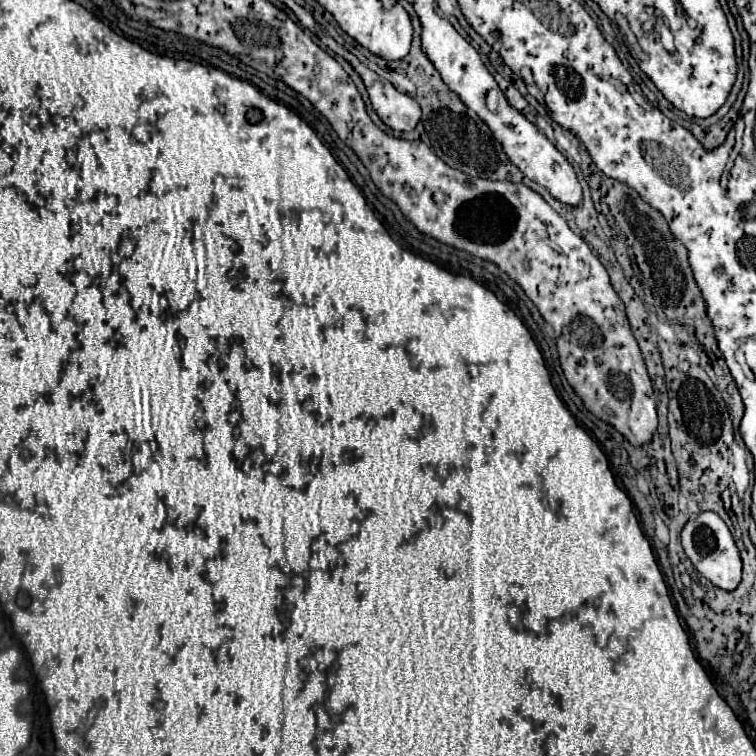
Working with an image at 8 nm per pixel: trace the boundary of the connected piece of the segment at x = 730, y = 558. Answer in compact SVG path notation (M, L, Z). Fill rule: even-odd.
M700 512L696 518L688 520L682 530L682 546L694 568L708 578L714 586L722 590L734 590L742 580L742 560L740 552L734 544L734 538L724 524L724 520L716 512Z

